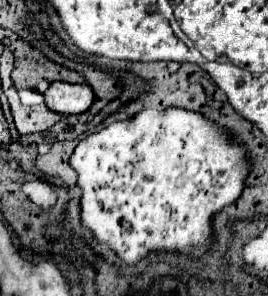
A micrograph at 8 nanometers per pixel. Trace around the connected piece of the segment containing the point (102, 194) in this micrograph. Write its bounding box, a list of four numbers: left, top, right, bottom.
[71,108,249,262]

